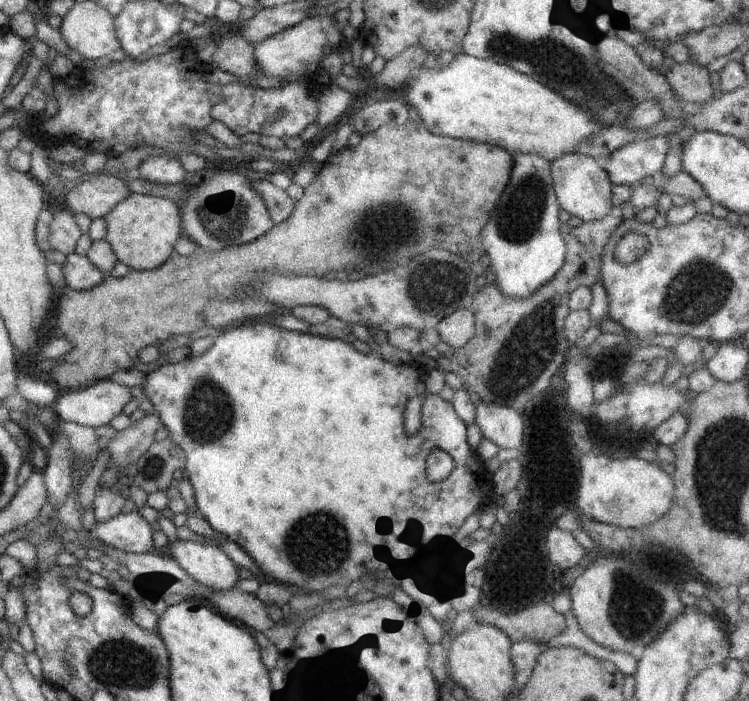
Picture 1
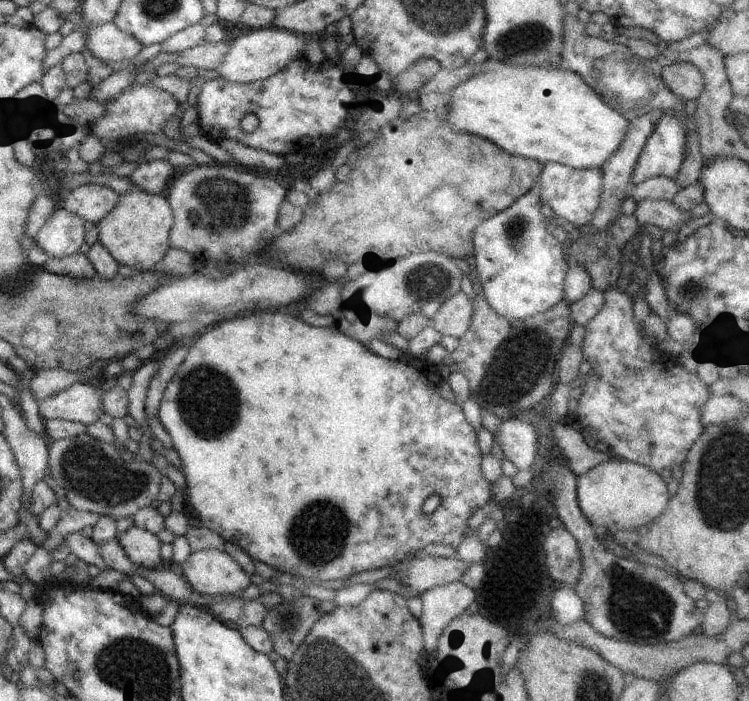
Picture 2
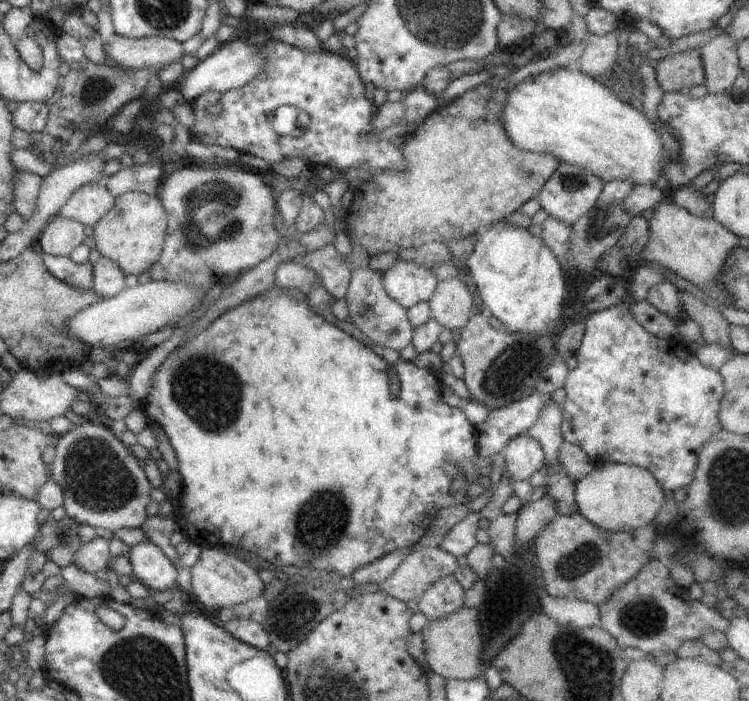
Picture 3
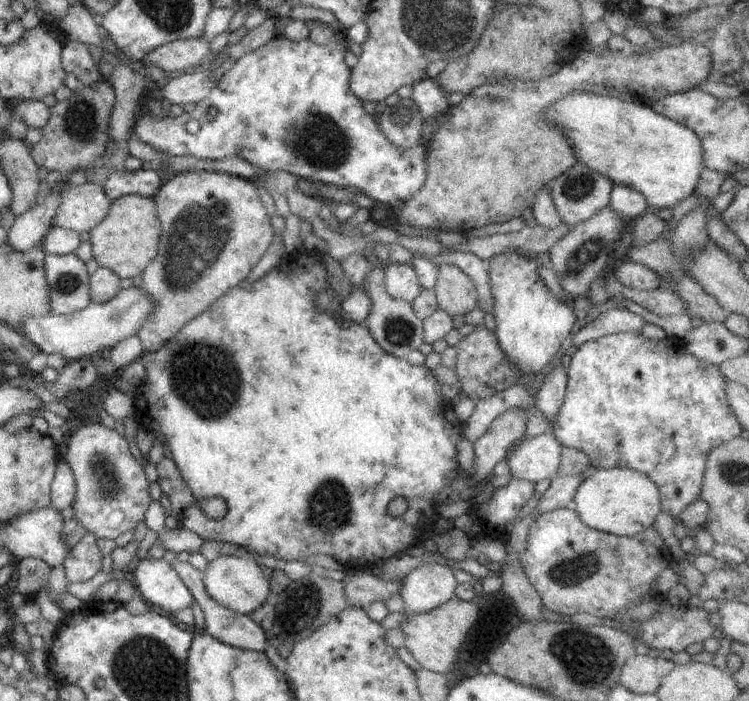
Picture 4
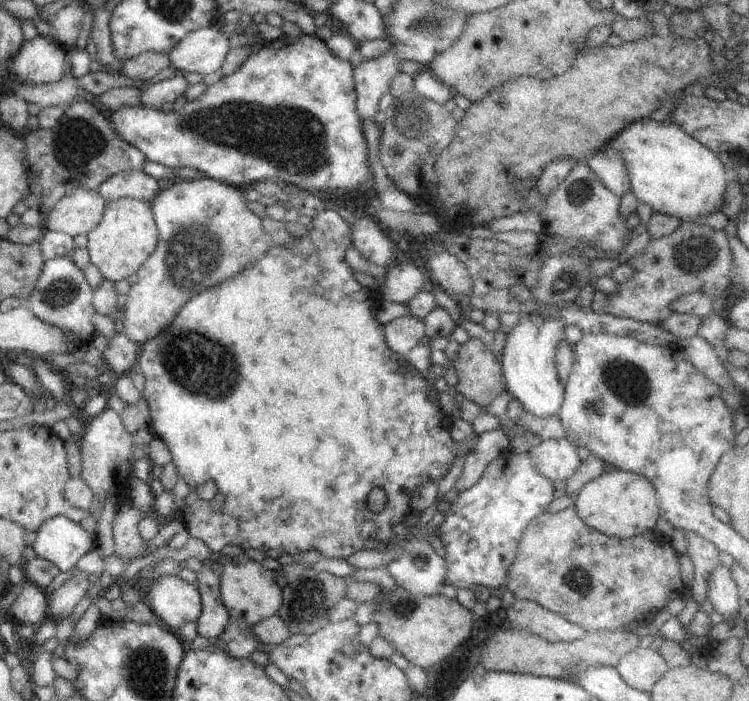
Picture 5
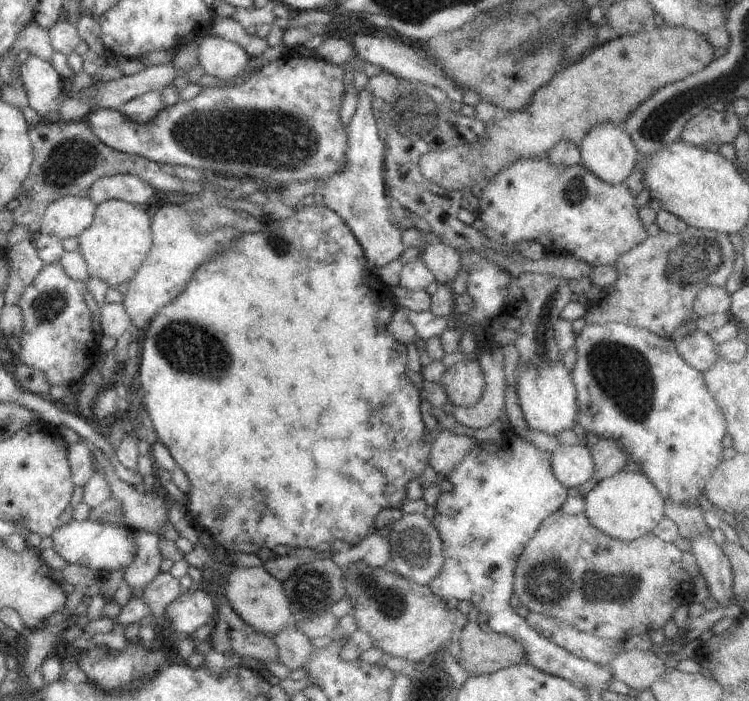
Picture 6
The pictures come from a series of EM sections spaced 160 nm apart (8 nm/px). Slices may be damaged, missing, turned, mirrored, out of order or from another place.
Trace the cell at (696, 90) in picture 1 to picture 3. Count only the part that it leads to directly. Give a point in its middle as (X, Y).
(677, 73)

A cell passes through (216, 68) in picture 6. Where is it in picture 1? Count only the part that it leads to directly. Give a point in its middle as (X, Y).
(88, 29)

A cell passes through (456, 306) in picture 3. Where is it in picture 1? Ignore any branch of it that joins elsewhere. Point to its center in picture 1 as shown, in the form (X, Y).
(454, 330)

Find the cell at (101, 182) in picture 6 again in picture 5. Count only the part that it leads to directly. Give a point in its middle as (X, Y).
(137, 185)

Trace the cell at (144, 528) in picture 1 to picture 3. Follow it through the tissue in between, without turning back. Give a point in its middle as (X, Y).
(150, 567)

